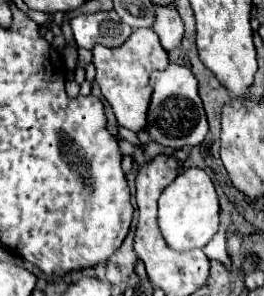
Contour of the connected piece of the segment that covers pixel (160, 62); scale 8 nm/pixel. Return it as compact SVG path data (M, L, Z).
M136 29L122 47L108 49L102 45L96 45L92 49L94 53L94 67L96 67L96 83L102 89L104 99L112 105L118 125L142 131L146 127L146 109L150 105L152 87L150 87L150 73L162 71L168 65L168 53L162 49L158 35L152 29Z

